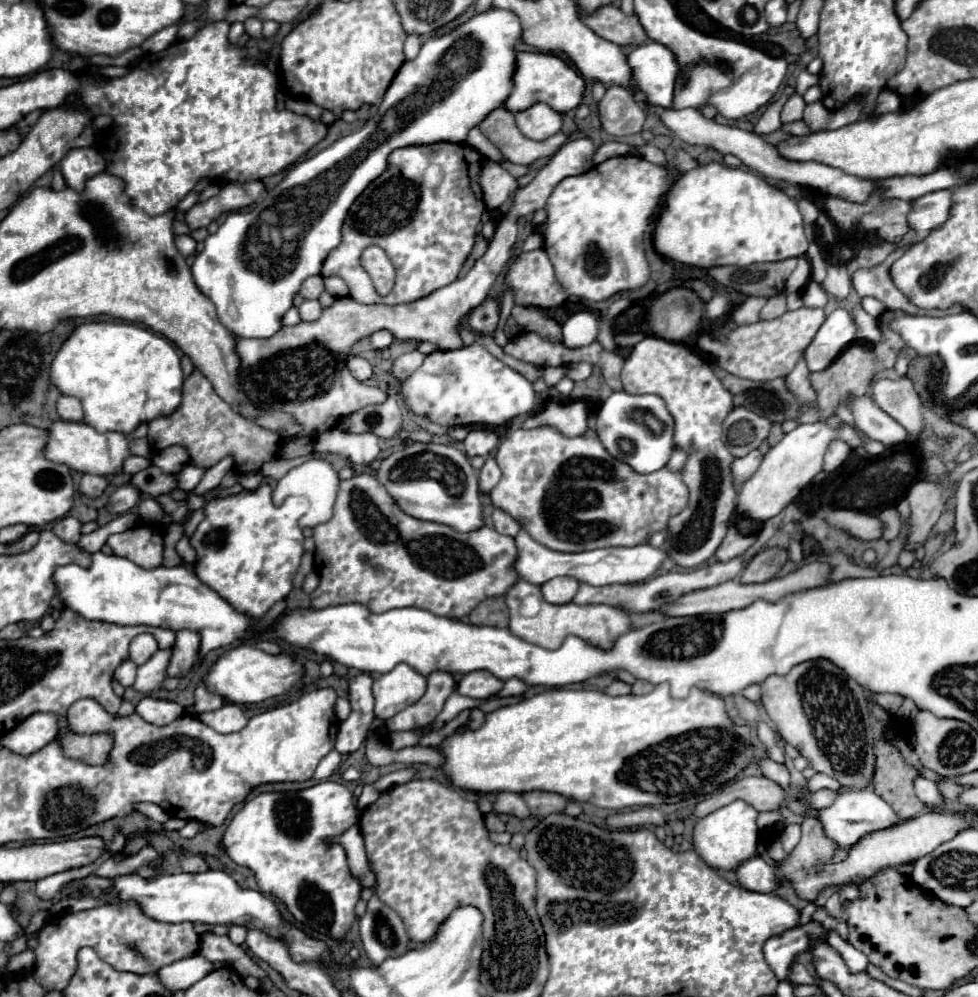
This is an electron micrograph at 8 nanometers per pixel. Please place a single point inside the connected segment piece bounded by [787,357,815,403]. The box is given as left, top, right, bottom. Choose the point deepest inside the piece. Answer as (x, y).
(798, 380)

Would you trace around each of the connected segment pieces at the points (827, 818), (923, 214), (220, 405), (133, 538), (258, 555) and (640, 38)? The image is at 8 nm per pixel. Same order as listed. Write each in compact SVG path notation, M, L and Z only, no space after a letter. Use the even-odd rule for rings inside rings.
M865 787L863 791L857 791L857 789L853 789L853 791L841 791L839 797L835 799L835 803L831 807L819 811L819 819L823 821L827 835L833 841L837 841L841 847L853 845L865 833L871 833L871 831L877 831L877 829L885 829L885 827L891 827L893 823L901 821L891 811L891 807L879 795L875 795L873 787Z
M933 191L911 201L911 211L907 215L909 227L915 231L931 231L941 227L951 209L951 191Z
M195 369L191 377L183 383L183 403L181 407L165 419L155 419L149 423L149 445L153 449L165 449L169 445L183 445L191 455L191 465L195 467L213 467L223 457L233 455L235 467L239 473L247 471L259 471L259 467L265 461L271 461L277 457L279 447L283 445L283 439L275 431L261 429L253 425L251 421L243 419L233 407L229 407L211 387L211 383L205 379L205 375ZM239 465L251 465L251 467L239 467Z
M155 525L133 527L125 533L109 535L107 545L113 549L115 555L125 557L147 569L159 567L163 561L163 533Z
M263 483L253 491L241 491L237 495L217 497L205 503L205 519L197 525L189 543L195 549L195 575L207 583L213 591L223 595L239 613L251 617L263 617L279 599L287 597L293 589L293 575L299 569L303 555L303 533L297 521L307 513L307 499L291 497L281 505L271 501L271 485Z
M603 5L595 9L595 13L583 17L583 23L603 39L613 41L617 45L643 45L651 41L647 39L647 33L643 31L641 23L637 21L637 15L625 15L615 5Z

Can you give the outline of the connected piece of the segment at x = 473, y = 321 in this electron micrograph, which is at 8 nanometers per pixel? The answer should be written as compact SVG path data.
M485 301L481 303L469 317L467 317L467 325L477 329L479 333L491 333L497 327L499 321L499 301Z

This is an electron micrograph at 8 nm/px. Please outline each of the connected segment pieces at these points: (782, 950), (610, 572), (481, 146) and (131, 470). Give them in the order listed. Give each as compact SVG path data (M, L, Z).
M809 921L805 927L795 927L785 931L785 935L775 935L769 937L763 945L765 959L778 980L785 980L788 977L790 965L801 951L807 951L811 947L811 937L813 941L827 937L827 931L823 929L821 923Z
M525 529L517 533L517 549L519 549L519 557L517 557L515 569L519 577L535 585L541 585L559 575L569 575L589 585L639 583L653 577L663 565L663 561L667 559L667 551L663 551L661 547L653 547L649 543L637 545L637 547L609 547L609 549L593 549L593 551L581 551L581 553L561 553L533 541Z
M473 127L473 129L469 131L465 143L471 145L471 147L475 147L475 151L479 151L485 159L491 159L491 161L501 161L501 159L503 159L501 151L499 151L477 127Z
M129 457L127 461L125 461L125 473L129 473L129 475L135 475L135 473L139 473L139 471L143 471L143 469L147 469L151 465L151 461L149 459L145 459L145 457Z

